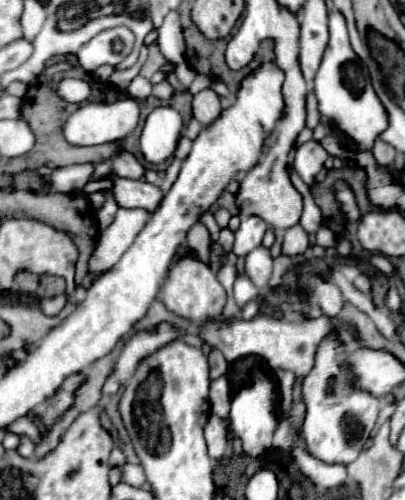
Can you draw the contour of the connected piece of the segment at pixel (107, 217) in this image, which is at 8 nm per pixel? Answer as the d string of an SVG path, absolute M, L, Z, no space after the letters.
M107 199L107 201L105 201L105 207L101 207L101 209L97 211L97 221L99 221L99 229L101 229L101 231L105 231L105 229L113 223L117 209L119 209L117 203L113 203L113 199Z

